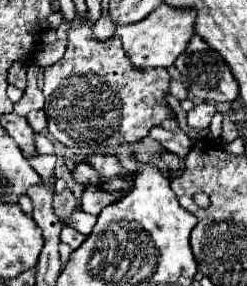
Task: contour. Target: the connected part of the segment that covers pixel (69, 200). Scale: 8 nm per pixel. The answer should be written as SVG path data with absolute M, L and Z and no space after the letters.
M65 190L61 194L55 194L55 200L53 200L53 208L55 208L55 214L59 216L59 220L65 220L71 216L71 212L75 210L77 206L77 200L73 196L71 190Z

